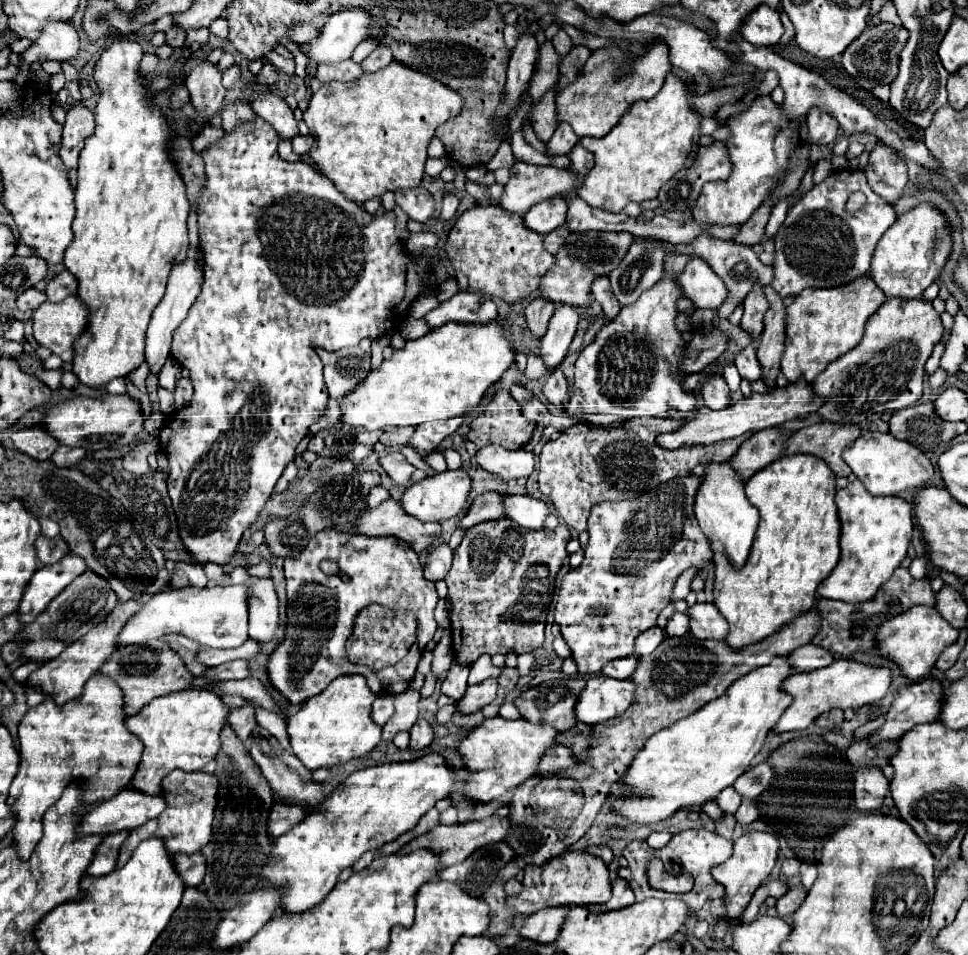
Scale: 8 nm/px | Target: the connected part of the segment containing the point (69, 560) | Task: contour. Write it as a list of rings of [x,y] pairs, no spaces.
[[[69,553],[55,565],[45,565],[35,571],[29,585],[25,587],[19,619],[23,623],[33,623],[33,619],[45,611],[45,607],[75,579],[85,571],[85,563],[81,557]]]

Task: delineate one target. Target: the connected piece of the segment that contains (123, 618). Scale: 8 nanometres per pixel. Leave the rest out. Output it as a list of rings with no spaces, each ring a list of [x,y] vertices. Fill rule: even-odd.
[[[129,599],[125,603],[119,603],[115,607],[113,613],[109,613],[105,617],[105,621],[101,621],[97,627],[93,627],[93,631],[89,631],[87,635],[83,635],[77,643],[71,643],[57,659],[47,661],[45,665],[41,665],[35,673],[29,675],[27,683],[33,687],[43,689],[45,695],[55,697],[55,701],[61,705],[65,701],[71,701],[75,697],[81,695],[87,679],[101,669],[103,663],[109,661],[109,657],[119,649],[117,647],[117,635],[121,635],[121,627],[125,627],[125,623],[141,609],[141,601],[137,599]]]

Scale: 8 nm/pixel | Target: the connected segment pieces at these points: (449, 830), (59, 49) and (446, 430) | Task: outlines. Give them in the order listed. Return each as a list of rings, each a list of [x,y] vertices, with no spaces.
[[[487,817],[483,821],[467,821],[467,823],[457,823],[457,825],[437,825],[435,829],[419,835],[417,839],[413,839],[411,843],[407,843],[403,847],[403,851],[415,851],[415,849],[433,849],[441,855],[441,867],[449,867],[455,863],[465,861],[475,849],[489,845],[489,843],[497,843],[505,839],[505,833],[511,831],[511,819],[509,817]]]
[[[71,21],[61,23],[49,23],[45,31],[33,41],[33,45],[21,53],[23,65],[17,83],[25,83],[29,75],[29,65],[35,61],[69,61],[79,53],[81,47],[81,33],[75,29]]]
[[[453,417],[453,419],[445,419],[445,421],[435,421],[435,423],[423,423],[415,427],[415,435],[411,437],[409,445],[415,447],[421,455],[435,451],[437,445],[449,435],[453,433],[459,425],[463,423],[463,417]]]

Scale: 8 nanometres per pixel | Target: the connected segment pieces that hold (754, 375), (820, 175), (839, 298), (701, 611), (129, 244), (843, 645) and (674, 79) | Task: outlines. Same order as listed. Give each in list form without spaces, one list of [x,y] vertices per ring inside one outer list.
[[[753,345],[741,349],[737,355],[735,355],[735,367],[739,369],[739,375],[743,379],[749,379],[749,381],[757,381],[761,379],[761,363],[757,359],[757,349]]]
[[[825,157],[825,159],[819,159],[817,161],[817,167],[815,167],[815,175],[813,175],[813,185],[819,185],[831,171],[831,159]]]
[[[863,275],[861,279],[855,279],[853,283],[847,283],[845,287],[833,287],[833,289],[805,289],[797,295],[795,303],[787,307],[787,339],[785,339],[785,353],[781,359],[781,371],[787,377],[789,383],[799,381],[801,377],[805,381],[813,381],[821,371],[827,369],[829,363],[839,359],[841,355],[849,353],[863,337],[865,321],[885,303],[885,293]]]
[[[697,603],[687,609],[691,617],[691,635],[697,639],[725,639],[729,625],[713,603]]]
[[[115,33],[113,43],[101,53],[101,59],[93,67],[93,79],[95,79],[95,85],[97,85],[97,91],[99,91],[99,99],[97,99],[97,105],[95,105],[95,123],[97,123],[97,127],[95,127],[93,137],[85,139],[85,147],[79,153],[79,177],[77,177],[77,187],[75,187],[77,215],[75,215],[75,221],[73,221],[75,237],[73,237],[71,245],[65,249],[65,261],[63,263],[77,277],[77,281],[79,281],[77,295],[91,309],[89,327],[81,335],[81,339],[77,339],[77,343],[75,343],[75,359],[73,359],[73,373],[81,379],[83,385],[89,385],[89,387],[103,387],[115,377],[127,377],[133,369],[137,369],[145,361],[145,331],[147,331],[151,313],[159,305],[161,297],[165,295],[169,271],[173,269],[173,265],[179,265],[181,261],[185,261],[187,249],[189,249],[187,217],[189,217],[191,205],[189,205],[187,195],[185,195],[185,181],[181,179],[181,173],[177,171],[177,163],[169,155],[169,145],[179,135],[177,135],[177,127],[161,113],[161,109],[155,105],[153,95],[149,95],[149,79],[139,73],[139,63],[143,59],[143,55],[145,55],[143,47],[133,39],[131,33],[127,33],[127,35]]]
[[[899,567],[889,579],[889,583],[885,583],[885,587],[881,587],[881,591],[877,591],[877,595],[869,603],[857,603],[857,607],[853,607],[853,603],[837,603],[831,599],[819,599],[819,611],[823,615],[823,625],[819,633],[811,639],[811,643],[821,645],[823,649],[829,649],[833,655],[841,655],[841,657],[849,657],[853,651],[859,651],[859,649],[873,651],[877,649],[875,633],[883,621],[893,619],[893,607],[897,607],[897,611],[905,611],[913,605],[933,607],[935,603],[937,603],[935,591],[931,589],[929,579],[917,581],[911,577],[909,569]]]
[[[669,73],[663,89],[647,101],[635,101],[605,137],[581,137],[579,145],[595,155],[595,167],[583,177],[579,197],[591,207],[619,213],[627,203],[655,199],[663,183],[683,169],[685,157],[699,147],[701,115],[689,107],[693,93],[687,81]]]

